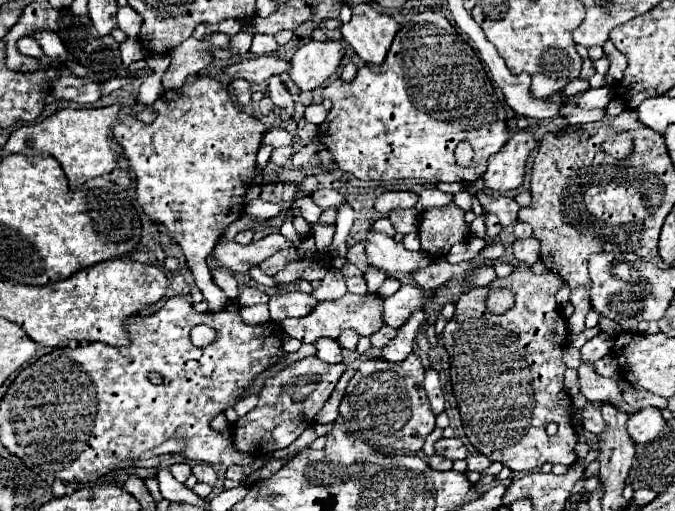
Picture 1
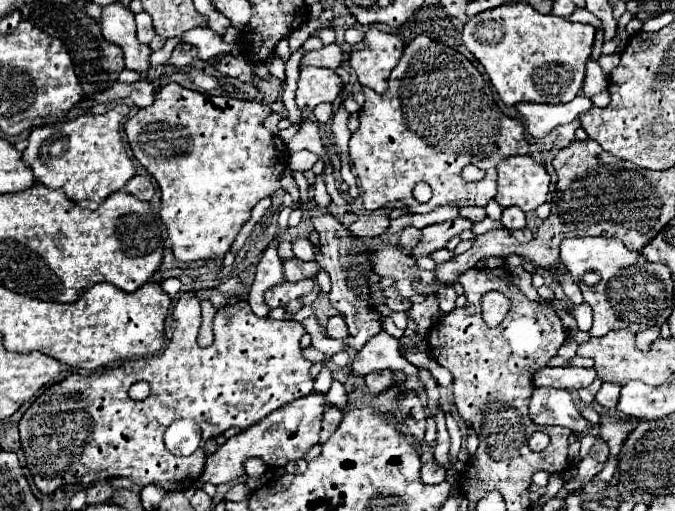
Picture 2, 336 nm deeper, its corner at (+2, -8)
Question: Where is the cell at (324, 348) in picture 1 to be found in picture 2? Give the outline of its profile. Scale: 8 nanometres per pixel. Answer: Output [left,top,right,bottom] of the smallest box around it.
[326,382,348,410]

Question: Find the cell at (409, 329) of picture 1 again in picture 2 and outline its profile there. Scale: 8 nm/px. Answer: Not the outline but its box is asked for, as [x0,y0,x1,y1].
[364,370,394,396]

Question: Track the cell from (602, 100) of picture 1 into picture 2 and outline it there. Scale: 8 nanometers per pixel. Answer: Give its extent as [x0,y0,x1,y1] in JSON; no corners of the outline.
[518,96,592,138]

